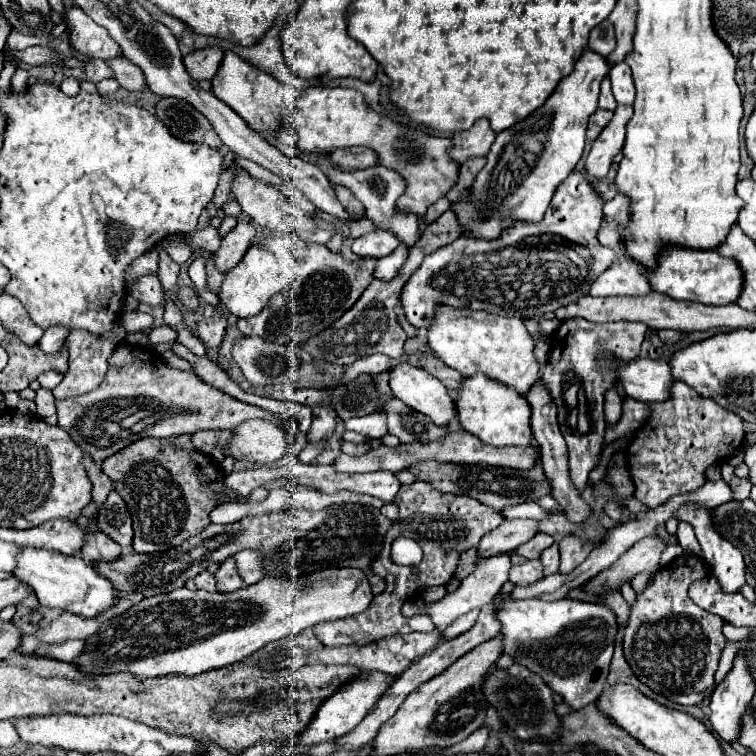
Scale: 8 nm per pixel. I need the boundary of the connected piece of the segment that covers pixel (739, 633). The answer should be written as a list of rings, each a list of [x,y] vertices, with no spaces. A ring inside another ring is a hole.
[[[723,624],[723,628],[721,628],[721,632],[723,632],[723,636],[729,640],[729,642],[739,642],[739,640],[743,640],[745,636],[747,636],[747,628],[733,628],[731,624]]]

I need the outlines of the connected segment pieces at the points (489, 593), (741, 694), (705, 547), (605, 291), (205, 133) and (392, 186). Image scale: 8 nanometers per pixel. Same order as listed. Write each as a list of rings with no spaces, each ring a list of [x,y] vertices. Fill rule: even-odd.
[[[503,552],[503,554],[497,554],[497,556],[491,556],[489,560],[483,560],[463,582],[461,586],[453,592],[453,594],[447,594],[443,600],[439,602],[433,602],[433,604],[427,604],[427,612],[433,620],[433,624],[441,630],[445,630],[455,618],[467,614],[469,610],[473,608],[481,608],[489,602],[493,602],[493,598],[499,594],[501,586],[509,580],[509,568],[511,568],[511,560],[509,560],[509,554]]]
[[[745,656],[733,660],[731,672],[715,688],[711,698],[711,724],[721,740],[735,744],[741,734],[741,720],[747,712],[747,706],[755,694],[753,678],[749,676],[749,666]]]
[[[683,504],[675,518],[693,526],[695,536],[701,544],[705,562],[711,568],[711,574],[717,576],[725,592],[737,592],[745,584],[745,562],[741,552],[713,528],[713,510],[697,508],[695,504]]]
[[[617,252],[617,260],[591,284],[589,296],[645,296],[651,292],[649,280],[637,270],[637,264],[633,266],[629,260],[621,258],[621,254]]]
[[[161,98],[155,106],[155,116],[167,126],[171,136],[179,140],[207,144],[211,148],[223,146],[221,140],[217,140],[217,132],[213,132],[211,124],[183,100]]]
[[[319,154],[315,158],[315,164],[327,174],[327,178],[331,180],[331,184],[343,184],[347,186],[355,198],[365,206],[367,210],[367,218],[371,222],[375,222],[377,228],[381,230],[387,230],[391,232],[393,236],[397,236],[397,240],[401,244],[405,244],[407,248],[411,248],[419,238],[421,238],[421,232],[419,232],[419,222],[417,222],[417,216],[403,216],[403,214],[397,214],[395,212],[395,202],[397,198],[401,196],[401,192],[405,192],[405,182],[401,180],[401,176],[397,176],[393,170],[385,168],[385,166],[371,166],[371,168],[365,168],[361,172],[333,172],[327,164],[325,164],[325,154]]]

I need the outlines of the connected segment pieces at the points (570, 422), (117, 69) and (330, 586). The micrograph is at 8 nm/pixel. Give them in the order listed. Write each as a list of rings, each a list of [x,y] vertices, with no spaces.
[[[571,318],[561,322],[561,326],[551,336],[551,352],[543,368],[541,380],[557,406],[559,428],[569,446],[571,480],[579,490],[585,488],[589,472],[595,468],[599,460],[605,436],[605,416],[603,416],[605,392],[609,388],[615,388],[617,384],[615,368],[603,370],[597,362],[597,354],[605,352],[617,360],[629,362],[637,358],[641,342],[645,340],[645,332],[647,332],[645,324],[625,324],[625,322],[593,324],[581,318]]]
[[[117,56],[107,60],[113,78],[119,82],[121,88],[125,90],[133,90],[133,92],[141,92],[145,88],[145,78],[141,68],[137,68],[133,62],[129,62],[125,56]]]
[[[327,568],[301,576],[297,580],[285,578],[263,578],[261,582],[241,588],[231,594],[205,592],[205,590],[187,590],[177,588],[167,594],[143,598],[139,604],[133,604],[127,612],[107,620],[101,628],[85,640],[83,652],[73,660],[73,664],[91,676],[105,676],[115,672],[129,672],[137,680],[161,678],[169,674],[197,676],[215,668],[225,668],[235,662],[241,662],[245,656],[251,656],[265,644],[295,636],[305,628],[313,628],[319,620],[335,620],[363,612],[373,600],[371,586],[365,572],[353,568]]]

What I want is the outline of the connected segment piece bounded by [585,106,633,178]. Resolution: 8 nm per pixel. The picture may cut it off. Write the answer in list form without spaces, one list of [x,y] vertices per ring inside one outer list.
[[[617,106],[613,120],[605,126],[601,136],[593,142],[591,152],[585,160],[585,172],[595,178],[605,178],[609,172],[609,166],[613,158],[621,152],[625,142],[625,126],[631,118],[633,108],[631,106]]]

